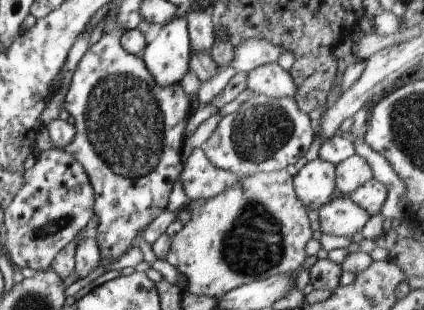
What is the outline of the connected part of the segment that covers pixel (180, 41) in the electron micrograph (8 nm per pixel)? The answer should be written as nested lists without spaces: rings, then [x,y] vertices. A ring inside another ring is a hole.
[[[176,17],[162,26],[156,40],[145,45],[141,58],[154,81],[170,87],[188,73],[191,53],[187,19]]]

